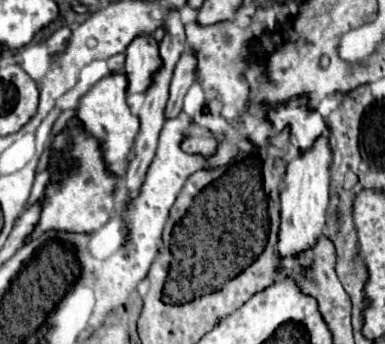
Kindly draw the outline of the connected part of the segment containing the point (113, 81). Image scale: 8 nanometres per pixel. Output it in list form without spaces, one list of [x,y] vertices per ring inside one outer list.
[[[113,72],[113,74],[107,74],[105,78],[101,78],[97,84],[93,84],[81,96],[79,106],[77,106],[77,118],[85,124],[87,132],[91,132],[93,136],[97,136],[103,142],[105,164],[117,176],[125,174],[125,168],[129,162],[127,158],[133,148],[135,136],[139,132],[139,118],[127,106],[125,92],[127,92],[127,76],[123,72]]]

